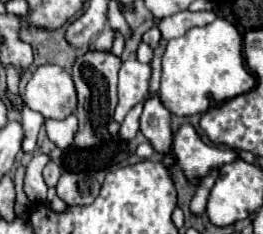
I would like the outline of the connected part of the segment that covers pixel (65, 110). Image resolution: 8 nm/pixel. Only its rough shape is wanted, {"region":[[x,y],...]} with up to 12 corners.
{"region":[[39,66],[25,104],[45,118],[67,118],[77,106],[71,76]]}

